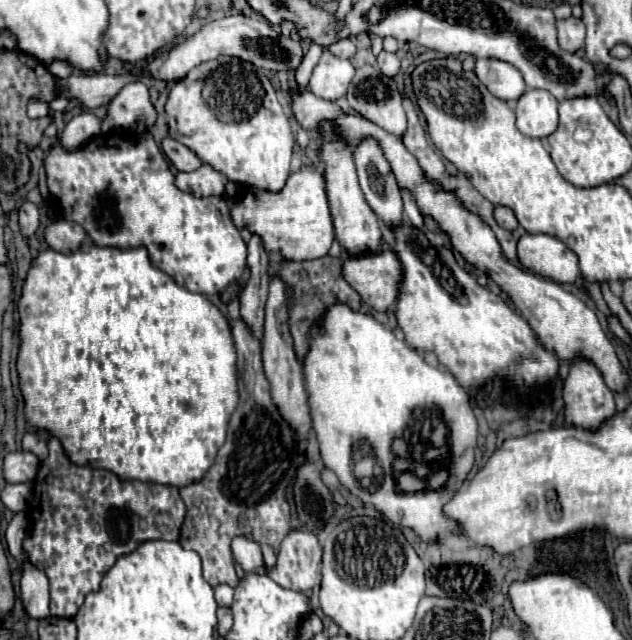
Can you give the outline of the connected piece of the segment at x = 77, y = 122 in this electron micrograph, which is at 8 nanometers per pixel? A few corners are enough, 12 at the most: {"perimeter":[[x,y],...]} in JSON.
{"perimeter":[[82,112],[66,124],[62,146],[74,150],[100,132],[102,120]]}

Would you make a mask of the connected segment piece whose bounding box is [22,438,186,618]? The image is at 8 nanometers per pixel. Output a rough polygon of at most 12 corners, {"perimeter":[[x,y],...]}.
{"perimeter":[[50,438],[22,542],[74,618],[114,562],[178,540],[174,486],[72,464]]}

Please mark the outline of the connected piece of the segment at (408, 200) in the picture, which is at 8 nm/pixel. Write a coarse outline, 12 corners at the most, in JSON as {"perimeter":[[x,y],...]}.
{"perimeter":[[402,188],[404,216],[414,226],[422,228],[420,214],[412,192]]}

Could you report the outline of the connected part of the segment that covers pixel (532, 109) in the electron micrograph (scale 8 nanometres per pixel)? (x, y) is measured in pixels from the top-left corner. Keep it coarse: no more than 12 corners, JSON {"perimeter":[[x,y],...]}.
{"perimeter":[[528,88],[516,104],[516,126],[546,138],[558,126],[556,98]]}

